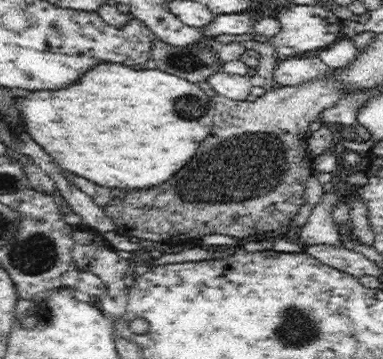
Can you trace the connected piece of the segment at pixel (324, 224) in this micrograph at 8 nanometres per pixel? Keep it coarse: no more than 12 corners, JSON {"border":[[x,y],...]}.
{"border":[[323,192],[301,227],[307,245],[341,246],[331,212],[339,198]]}

